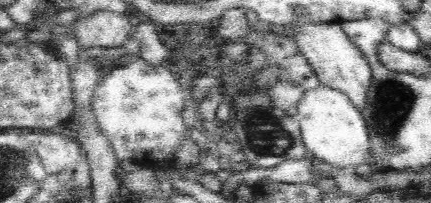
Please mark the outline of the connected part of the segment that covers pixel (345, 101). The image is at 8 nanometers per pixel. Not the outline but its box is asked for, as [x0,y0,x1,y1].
[296,85,372,169]

